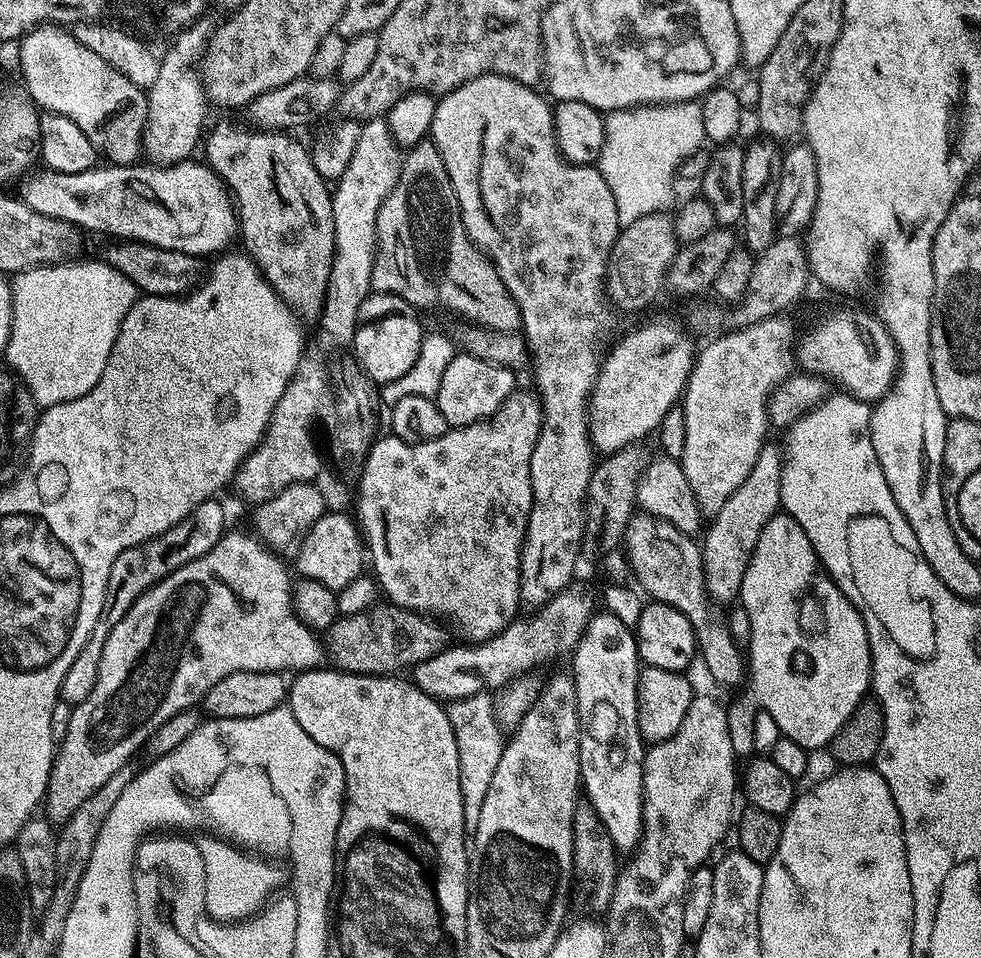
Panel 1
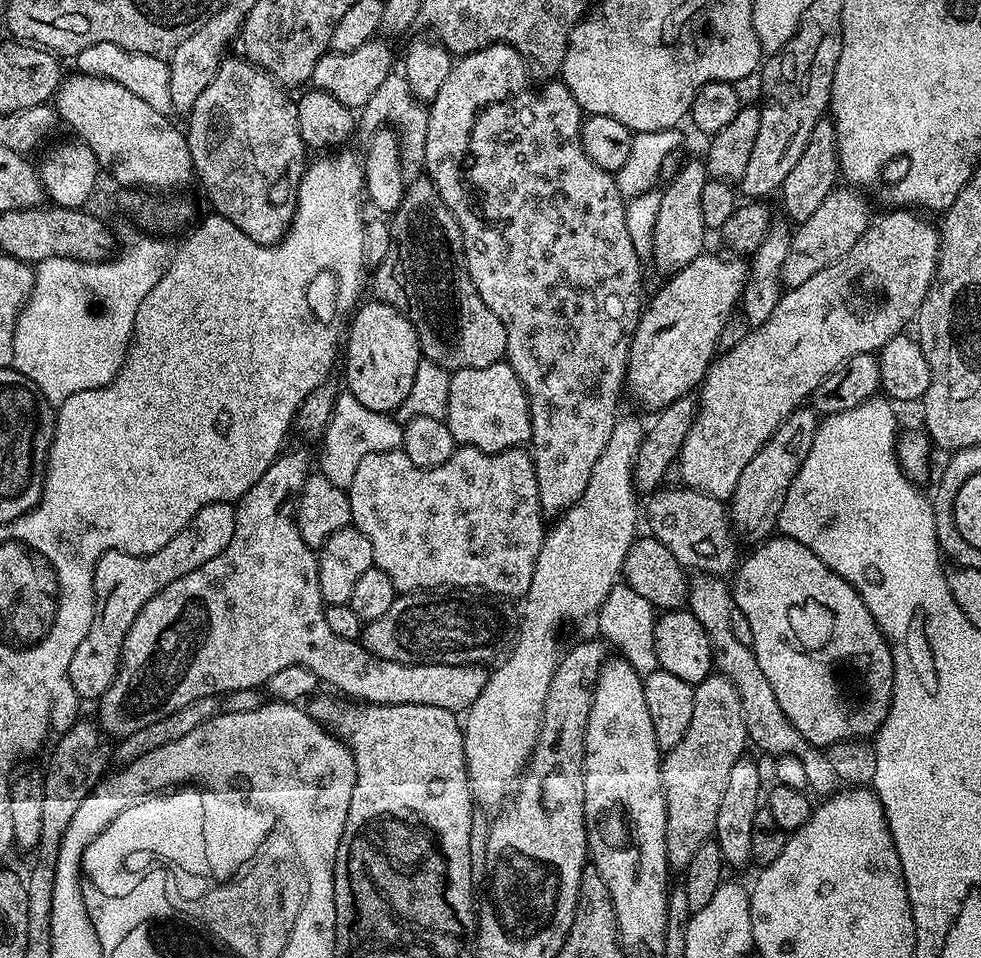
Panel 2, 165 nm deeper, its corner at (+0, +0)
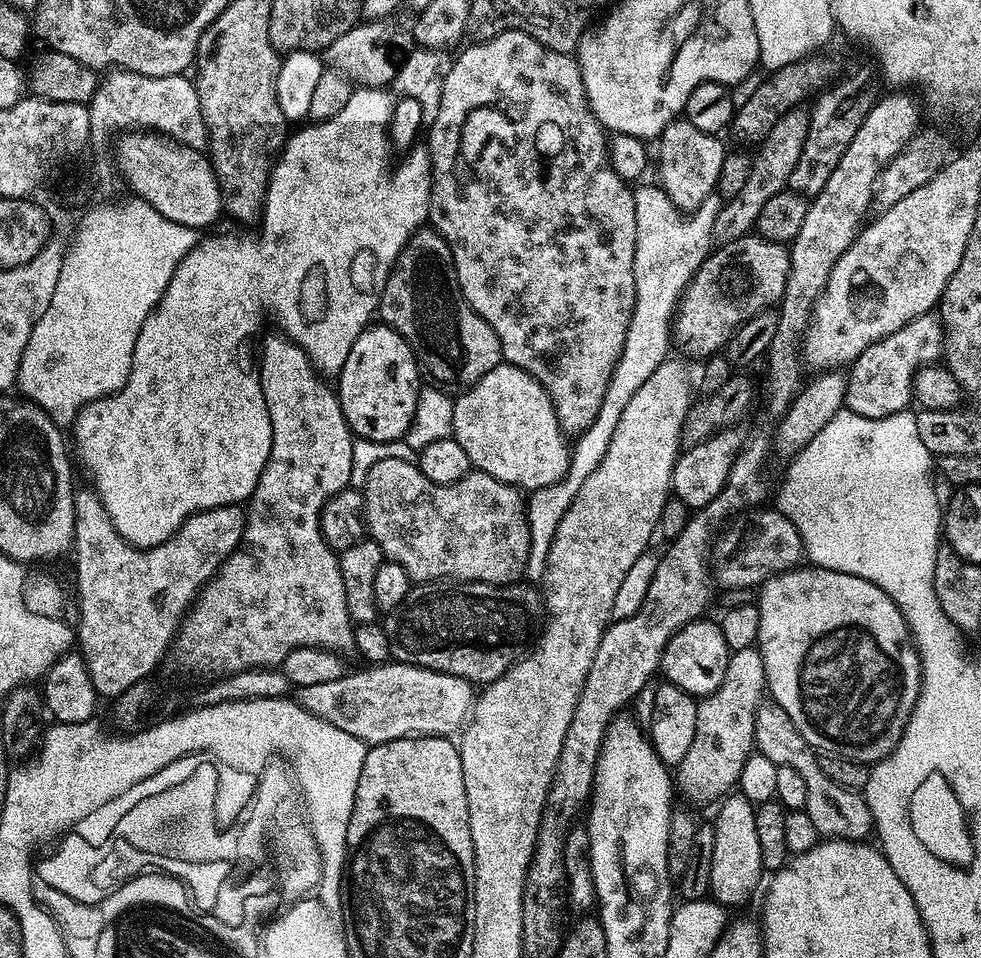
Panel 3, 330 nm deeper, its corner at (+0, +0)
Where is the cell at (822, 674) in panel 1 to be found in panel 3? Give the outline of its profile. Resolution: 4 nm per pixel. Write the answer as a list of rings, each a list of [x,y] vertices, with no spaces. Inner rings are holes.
[[[797,566],[789,572],[777,572],[769,576],[759,585],[760,625],[758,626],[758,651],[764,662],[764,678],[767,691],[772,691],[771,699],[786,714],[790,714],[790,722],[798,726],[798,734],[806,738],[806,742],[820,752],[831,752],[834,756],[845,756],[848,760],[857,760],[859,764],[869,766],[886,758],[898,746],[902,734],[908,725],[910,714],[914,710],[916,700],[920,697],[920,655],[916,653],[916,645],[912,642],[912,634],[908,624],[902,618],[898,606],[874,582],[866,582],[866,578],[858,578],[854,574],[842,574],[838,570],[826,570],[815,566]]]

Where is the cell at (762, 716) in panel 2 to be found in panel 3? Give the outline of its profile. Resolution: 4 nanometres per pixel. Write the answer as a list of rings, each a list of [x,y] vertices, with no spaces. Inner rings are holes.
[[[761,702],[754,718],[754,748],[770,762],[782,766],[794,766],[798,774],[806,781],[806,806],[803,812],[810,814],[814,826],[818,826],[821,837],[840,840],[863,841],[864,836],[873,831],[872,815],[866,806],[863,795],[859,791],[838,786],[822,770],[820,757],[806,742],[802,734],[798,734],[798,726],[790,722],[790,714],[782,710],[774,702]]]

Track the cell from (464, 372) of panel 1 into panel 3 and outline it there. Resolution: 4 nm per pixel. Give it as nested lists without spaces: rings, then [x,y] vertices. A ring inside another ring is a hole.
[[[502,362],[490,374],[480,378],[476,384],[465,387],[464,392],[454,400],[454,422],[452,436],[466,450],[473,469],[485,472],[507,484],[514,484],[524,490],[545,488],[558,482],[566,474],[570,444],[558,426],[554,406],[546,390],[526,370]]]

